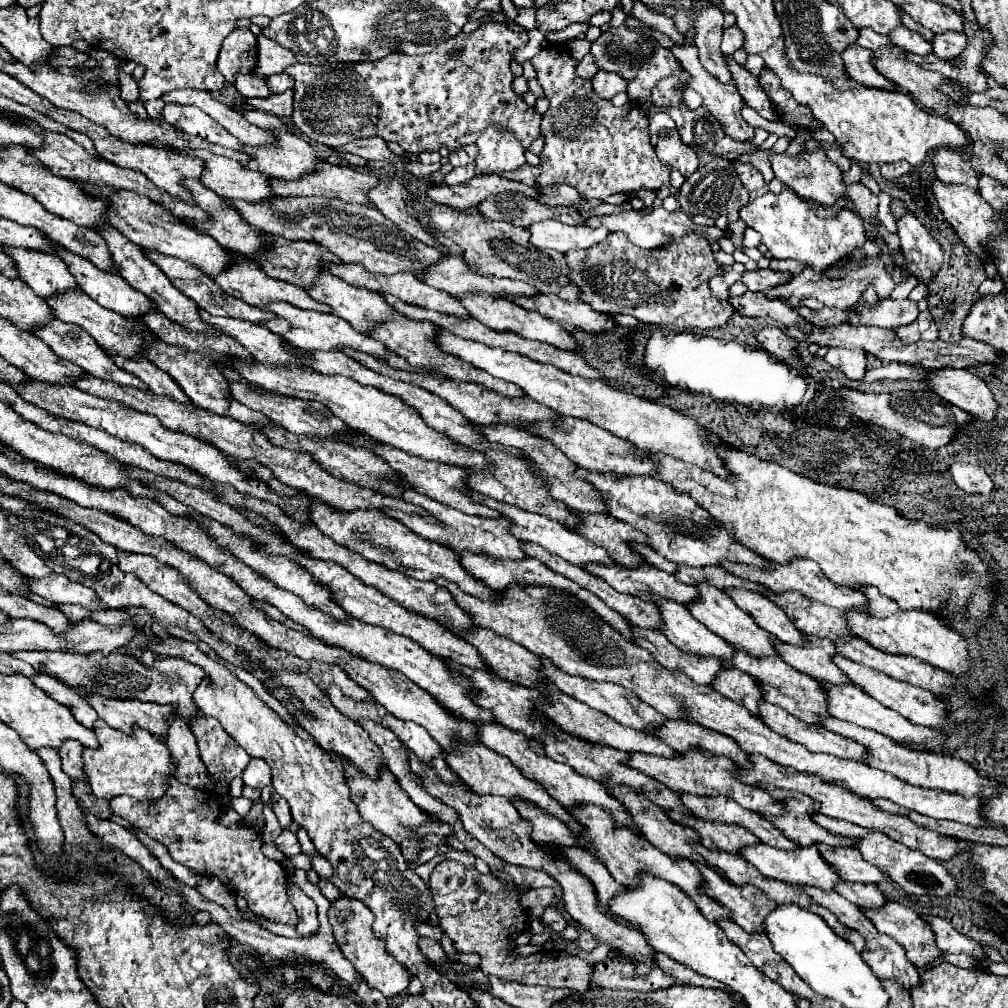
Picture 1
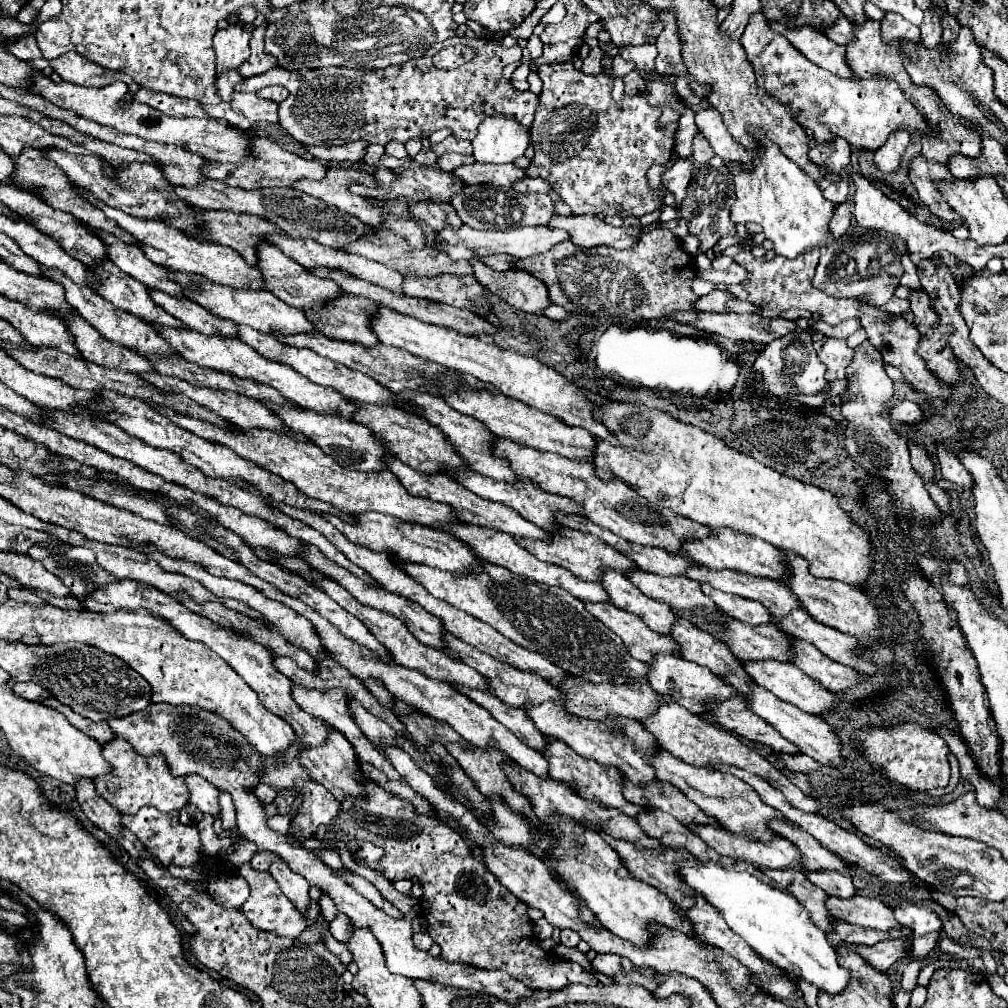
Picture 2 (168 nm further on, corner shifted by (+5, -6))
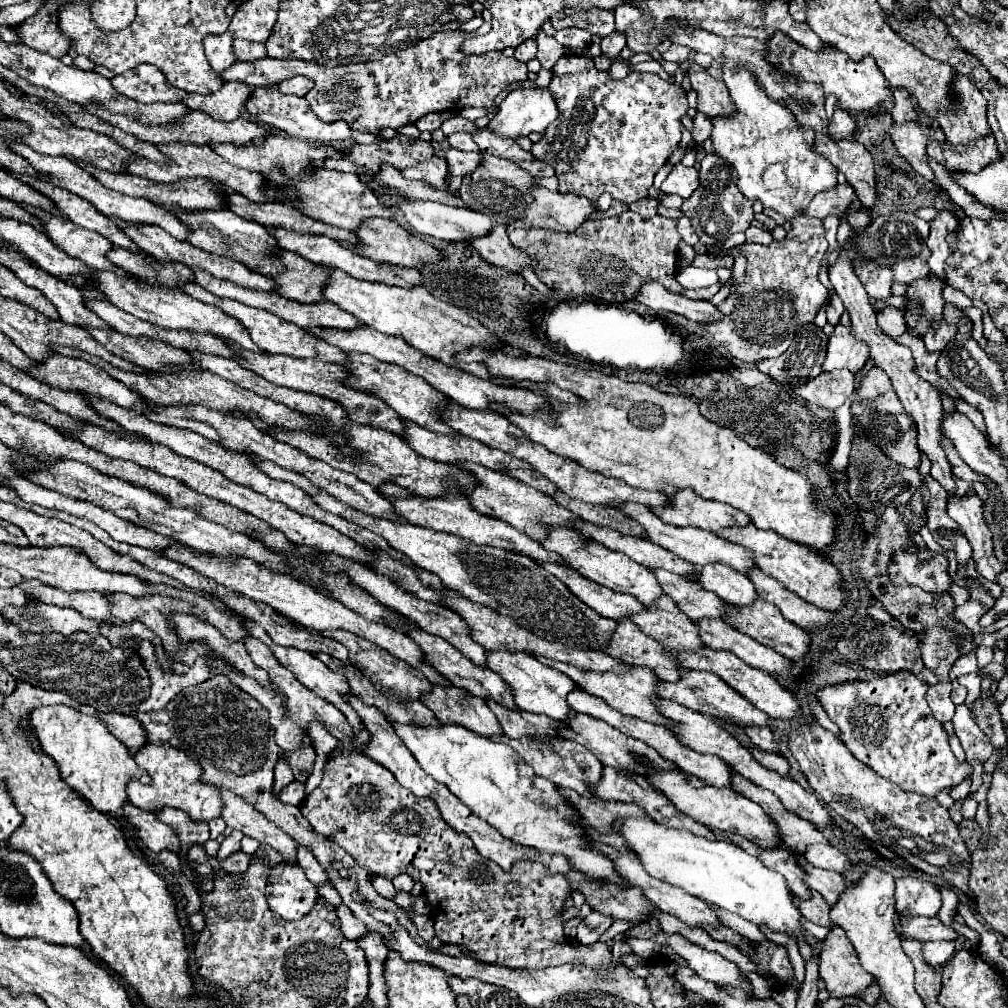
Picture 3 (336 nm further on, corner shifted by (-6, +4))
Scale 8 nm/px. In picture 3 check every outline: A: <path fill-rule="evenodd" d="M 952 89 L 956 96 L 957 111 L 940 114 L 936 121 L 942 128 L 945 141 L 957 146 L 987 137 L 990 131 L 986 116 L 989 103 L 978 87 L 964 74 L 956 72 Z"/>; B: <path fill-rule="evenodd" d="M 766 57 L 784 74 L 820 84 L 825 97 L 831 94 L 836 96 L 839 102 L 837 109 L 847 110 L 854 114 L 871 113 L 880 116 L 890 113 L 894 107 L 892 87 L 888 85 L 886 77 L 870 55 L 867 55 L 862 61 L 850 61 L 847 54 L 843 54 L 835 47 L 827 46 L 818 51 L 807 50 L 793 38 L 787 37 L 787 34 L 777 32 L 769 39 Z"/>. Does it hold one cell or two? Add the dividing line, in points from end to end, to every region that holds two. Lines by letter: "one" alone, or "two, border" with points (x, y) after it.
A: one
B: one

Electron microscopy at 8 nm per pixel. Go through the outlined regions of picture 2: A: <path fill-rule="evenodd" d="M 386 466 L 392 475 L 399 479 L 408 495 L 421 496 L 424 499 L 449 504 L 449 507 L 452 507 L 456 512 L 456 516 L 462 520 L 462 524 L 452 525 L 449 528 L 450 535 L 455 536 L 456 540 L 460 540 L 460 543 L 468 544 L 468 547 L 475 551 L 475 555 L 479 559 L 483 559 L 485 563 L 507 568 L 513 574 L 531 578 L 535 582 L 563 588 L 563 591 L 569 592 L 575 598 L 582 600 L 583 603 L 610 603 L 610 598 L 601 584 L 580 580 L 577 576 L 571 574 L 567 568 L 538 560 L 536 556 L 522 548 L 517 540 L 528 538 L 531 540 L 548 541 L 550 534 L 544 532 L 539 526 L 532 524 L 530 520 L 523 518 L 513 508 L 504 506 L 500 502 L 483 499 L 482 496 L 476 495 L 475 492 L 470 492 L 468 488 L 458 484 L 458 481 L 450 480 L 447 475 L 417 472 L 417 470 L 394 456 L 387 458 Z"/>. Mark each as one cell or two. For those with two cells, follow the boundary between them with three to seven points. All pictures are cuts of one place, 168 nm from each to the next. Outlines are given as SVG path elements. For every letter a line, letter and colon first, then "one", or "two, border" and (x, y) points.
A: two, border (462, 523), (477, 524), (494, 531), (503, 531), (516, 540)

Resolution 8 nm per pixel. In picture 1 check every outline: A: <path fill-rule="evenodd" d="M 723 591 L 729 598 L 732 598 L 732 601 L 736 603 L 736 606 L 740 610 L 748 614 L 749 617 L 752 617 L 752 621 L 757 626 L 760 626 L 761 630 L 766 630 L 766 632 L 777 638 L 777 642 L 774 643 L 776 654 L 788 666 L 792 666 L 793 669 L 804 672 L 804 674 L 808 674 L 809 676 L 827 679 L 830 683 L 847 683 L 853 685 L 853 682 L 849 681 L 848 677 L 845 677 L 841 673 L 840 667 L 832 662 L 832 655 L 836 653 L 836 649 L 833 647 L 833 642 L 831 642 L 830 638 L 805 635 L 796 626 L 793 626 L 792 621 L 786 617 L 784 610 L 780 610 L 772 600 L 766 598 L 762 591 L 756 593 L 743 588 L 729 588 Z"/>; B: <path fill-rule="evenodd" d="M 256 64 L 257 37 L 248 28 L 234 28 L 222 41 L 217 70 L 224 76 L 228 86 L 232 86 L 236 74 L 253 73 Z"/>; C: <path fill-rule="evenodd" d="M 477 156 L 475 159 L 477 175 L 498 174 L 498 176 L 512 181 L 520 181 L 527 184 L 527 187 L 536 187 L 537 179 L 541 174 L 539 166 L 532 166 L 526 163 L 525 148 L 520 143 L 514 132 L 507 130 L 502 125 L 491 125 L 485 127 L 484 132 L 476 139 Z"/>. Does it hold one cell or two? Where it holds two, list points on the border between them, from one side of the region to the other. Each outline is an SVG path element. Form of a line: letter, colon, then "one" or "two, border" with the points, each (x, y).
A: two, border (807, 635), (807, 642), (803, 645), (777, 641)
B: one
C: two, border (526, 164), (523, 163), (513, 170), (502, 170), (496, 173)

